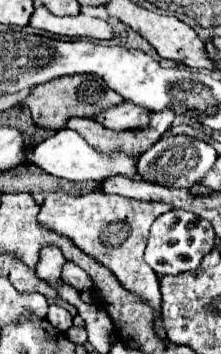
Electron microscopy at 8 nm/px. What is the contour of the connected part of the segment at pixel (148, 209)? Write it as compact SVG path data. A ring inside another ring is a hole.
M102 191L86 193L78 197L52 193L46 197L44 205L40 207L38 221L42 227L70 237L84 253L92 255L102 265L106 265L128 291L146 299L156 313L156 319L154 319L156 333L160 333L160 337L166 337L166 331L162 329L162 319L160 319L158 277L152 271L152 267L148 267L148 263L144 261L144 247L148 241L150 225L158 215L166 211L172 211L172 205L146 203L146 201L136 201L120 195L108 195Z

